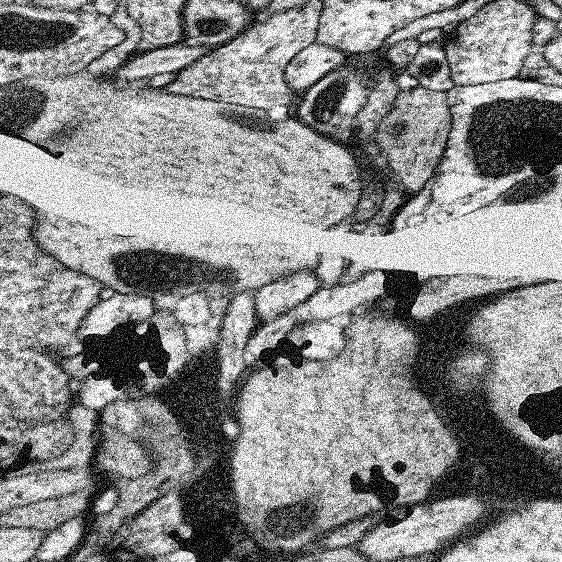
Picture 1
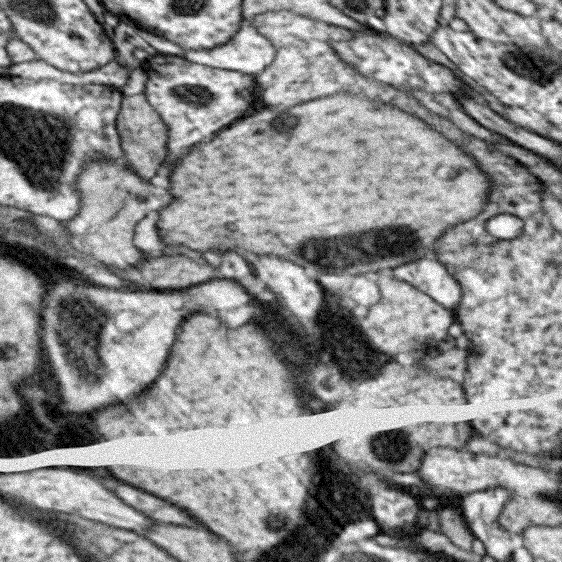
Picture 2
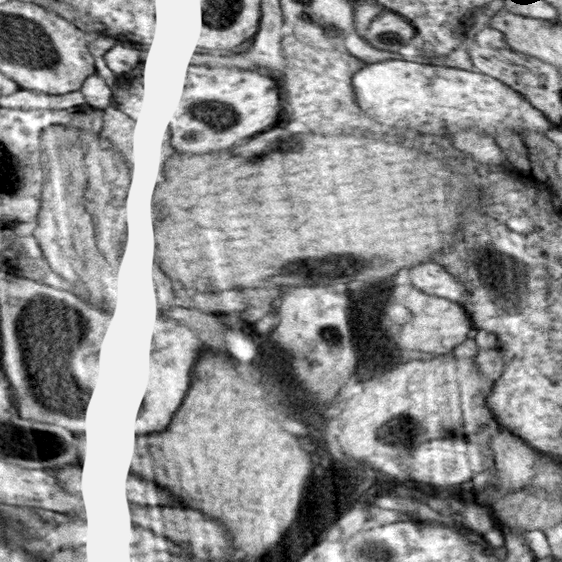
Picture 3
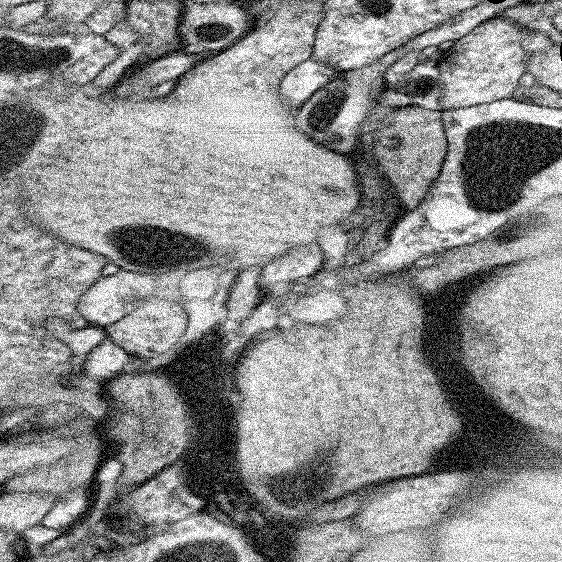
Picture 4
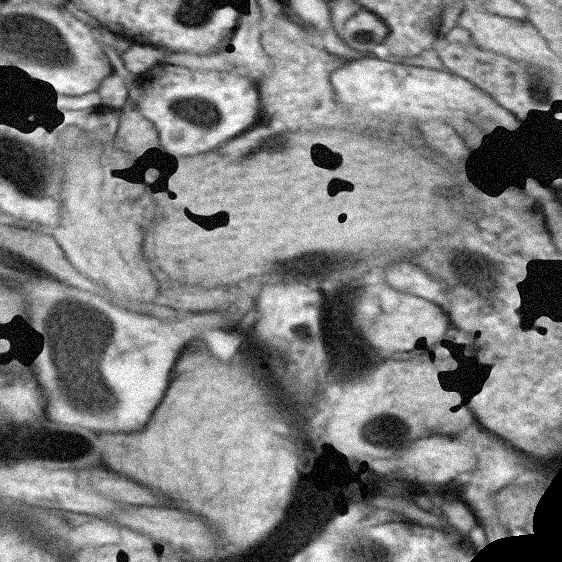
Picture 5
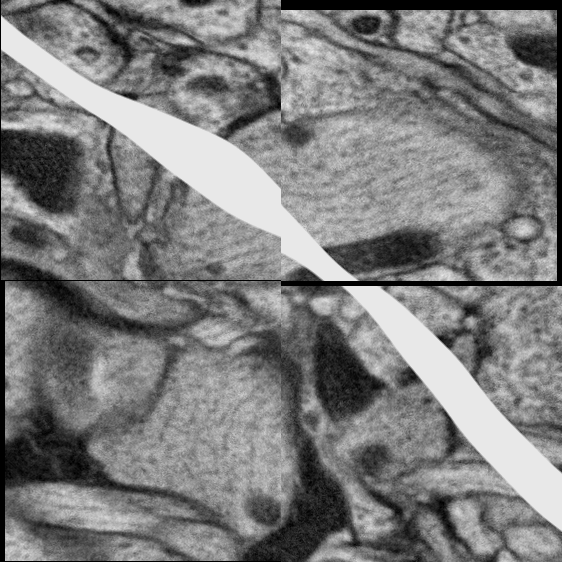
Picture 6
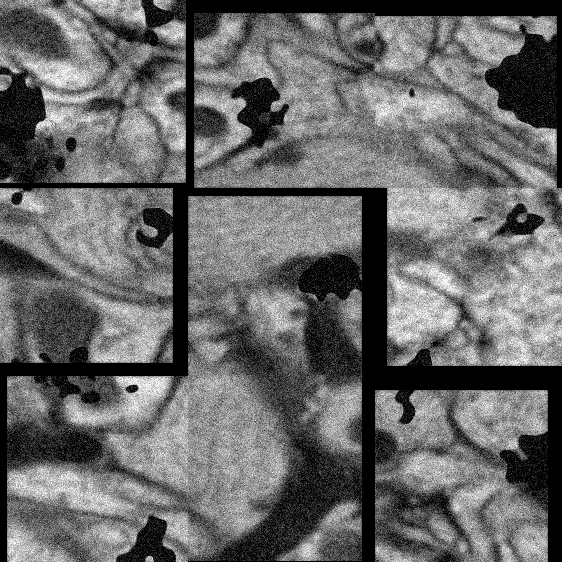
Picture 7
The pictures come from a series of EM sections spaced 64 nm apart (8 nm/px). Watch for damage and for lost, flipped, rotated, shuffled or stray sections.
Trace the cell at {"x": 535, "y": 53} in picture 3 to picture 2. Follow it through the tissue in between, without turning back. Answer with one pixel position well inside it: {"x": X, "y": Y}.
{"x": 488, "y": 21}

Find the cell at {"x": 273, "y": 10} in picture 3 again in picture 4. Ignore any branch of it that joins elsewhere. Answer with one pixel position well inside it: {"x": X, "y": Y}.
{"x": 299, "y": 84}

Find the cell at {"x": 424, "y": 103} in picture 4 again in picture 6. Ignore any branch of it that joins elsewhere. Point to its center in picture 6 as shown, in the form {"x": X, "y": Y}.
{"x": 135, "y": 78}

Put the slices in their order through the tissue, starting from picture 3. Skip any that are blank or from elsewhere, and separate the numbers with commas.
3, 5, 7, 2, 6, 1, 4

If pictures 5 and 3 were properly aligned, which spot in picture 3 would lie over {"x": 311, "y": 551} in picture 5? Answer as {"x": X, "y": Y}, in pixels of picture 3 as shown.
{"x": 319, "y": 551}

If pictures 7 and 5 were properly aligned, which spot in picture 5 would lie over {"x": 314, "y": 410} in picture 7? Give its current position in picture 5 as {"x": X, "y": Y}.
{"x": 327, "y": 412}

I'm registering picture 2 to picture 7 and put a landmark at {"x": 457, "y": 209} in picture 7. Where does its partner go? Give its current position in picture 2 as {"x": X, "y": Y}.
{"x": 445, "y": 201}

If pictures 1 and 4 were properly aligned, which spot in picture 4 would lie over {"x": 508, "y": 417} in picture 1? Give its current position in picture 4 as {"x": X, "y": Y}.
{"x": 511, "y": 400}

